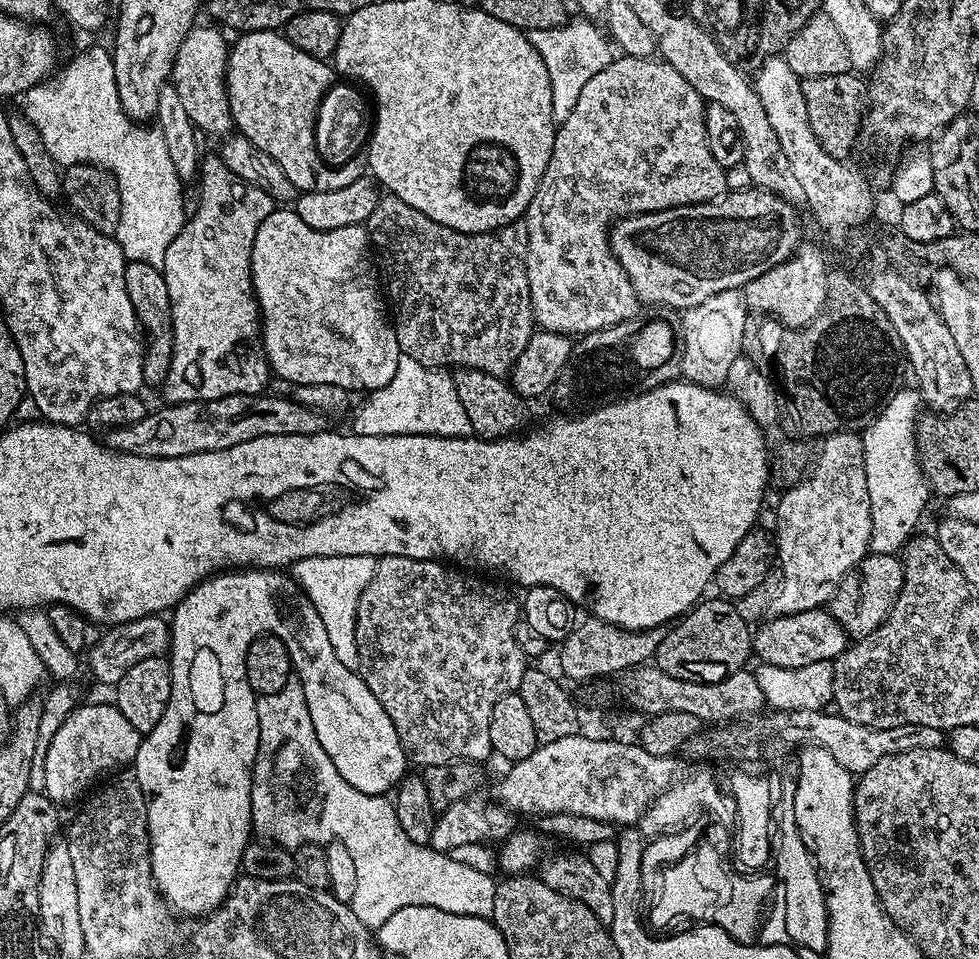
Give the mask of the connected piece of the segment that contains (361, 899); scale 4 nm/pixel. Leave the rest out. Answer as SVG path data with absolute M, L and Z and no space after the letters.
M290 682L286 686L282 686L282 690L278 690L278 694L266 694L257 699L258 754L252 771L253 829L260 833L269 828L276 835L273 837L280 845L289 850L301 848L304 844L327 846L333 842L339 842L342 846L346 846L346 850L350 850L350 855L354 857L354 867L358 874L358 890L354 890L354 898L350 907L352 913L358 918L358 922L362 922L365 930L380 928L386 922L386 918L390 918L390 914L394 914L394 910L402 910L402 906L434 906L438 910L446 910L450 914L466 914L467 916L477 916L483 920L489 919L494 914L494 894L496 893L497 881L491 875L466 866L463 859L457 858L455 855L437 852L431 846L410 842L410 838L406 838L406 833L402 831L402 826L398 826L396 809L393 801L388 796L371 796L370 794L362 794L362 790L354 790L354 786L350 786L350 782L346 782L346 778L342 778L342 774L338 774L338 769L335 768L334 762L330 762L330 754L326 754L326 750L322 750L322 742L318 742L318 734L316 733L314 712L310 707L310 696L309 693L307 696L304 691L306 691L306 688L303 683Z

